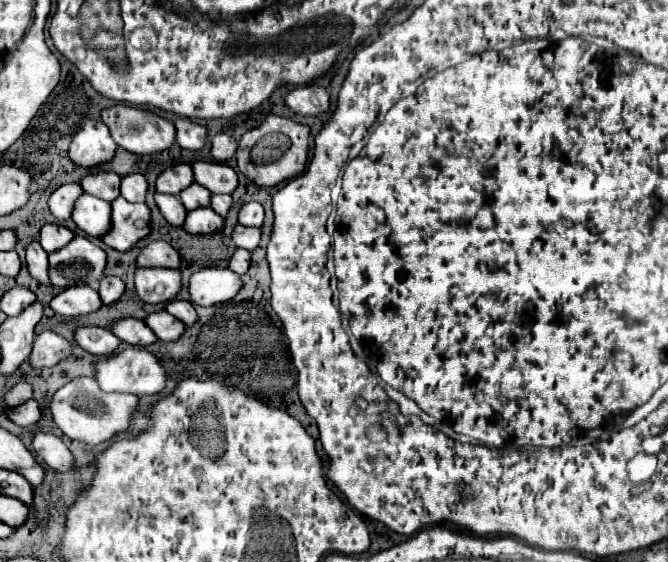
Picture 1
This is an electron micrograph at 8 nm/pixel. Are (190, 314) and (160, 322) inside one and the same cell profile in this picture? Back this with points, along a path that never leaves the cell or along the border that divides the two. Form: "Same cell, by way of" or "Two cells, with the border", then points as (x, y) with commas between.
Two cells, with the border (164, 309), (168, 313), (170, 313), (170, 315), (176, 317), (176, 319), (183, 321), (187, 326)

